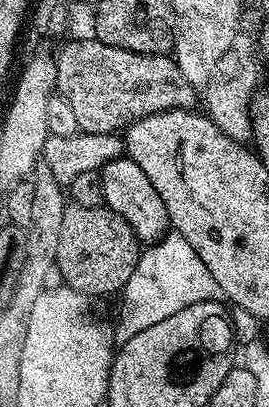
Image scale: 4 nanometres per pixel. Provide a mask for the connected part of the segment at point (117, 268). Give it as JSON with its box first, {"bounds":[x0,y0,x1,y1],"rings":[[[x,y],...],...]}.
{"bounds":[56,202,140,297],"rings":[[[71,202],[64,209],[56,271],[62,274],[61,282],[73,291],[87,297],[121,292],[136,269],[139,254],[140,244],[128,221],[109,207],[81,207]]]}

